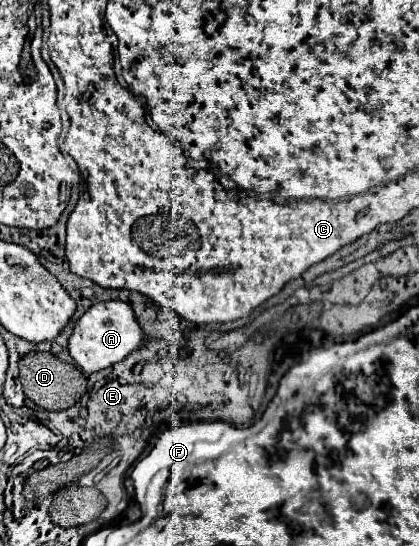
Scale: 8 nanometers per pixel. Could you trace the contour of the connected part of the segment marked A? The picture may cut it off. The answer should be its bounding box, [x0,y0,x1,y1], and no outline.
[69,300,143,374]

